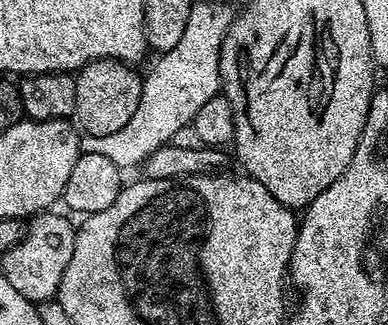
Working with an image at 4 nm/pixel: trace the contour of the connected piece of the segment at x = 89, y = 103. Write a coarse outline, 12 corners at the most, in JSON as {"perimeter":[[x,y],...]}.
{"perimeter":[[121,59],[75,72],[75,122],[105,137],[130,121],[143,78]]}

